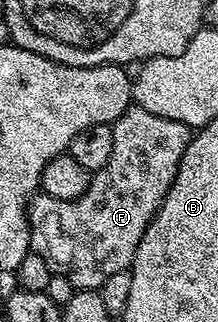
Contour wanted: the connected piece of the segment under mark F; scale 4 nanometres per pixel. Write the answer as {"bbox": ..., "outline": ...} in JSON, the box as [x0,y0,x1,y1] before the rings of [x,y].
{"bbox":[27,105,191,291],"outline":[[[130,105],[111,126],[115,137],[111,161],[107,161],[103,169],[90,174],[83,197],[59,201],[50,195],[38,193],[27,203],[31,251],[46,262],[52,274],[67,277],[73,288],[82,291],[96,291],[101,288],[103,281],[107,281],[107,277],[132,268],[139,241],[143,241],[147,225],[151,225],[155,213],[163,205],[191,138],[191,129],[187,124],[147,113],[147,109],[136,105]]]}

